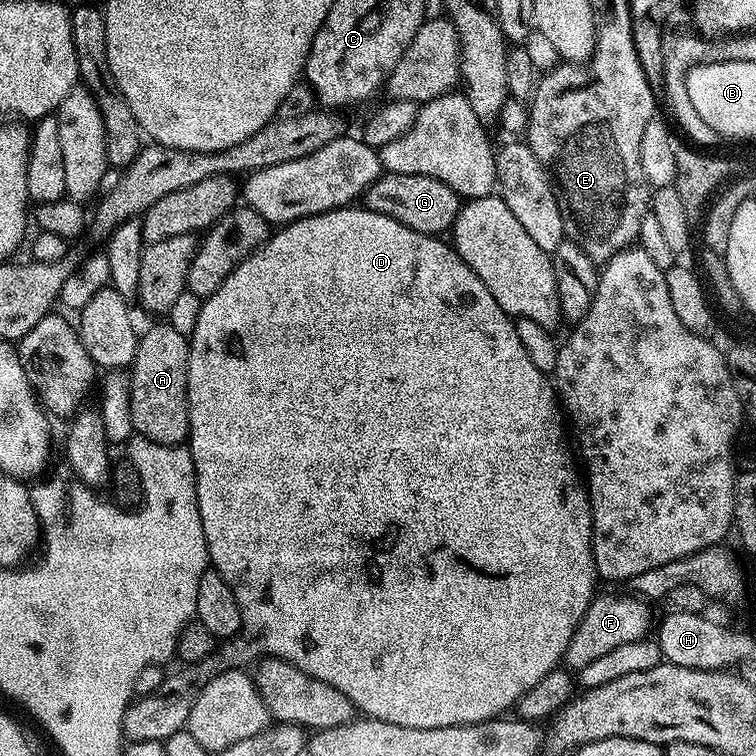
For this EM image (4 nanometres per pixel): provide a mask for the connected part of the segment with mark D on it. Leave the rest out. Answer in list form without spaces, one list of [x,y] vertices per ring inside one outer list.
[[[349,206],[349,207],[347,207],[347,208],[336,208],[336,209],[335,209],[335,210],[334,210],[334,211],[332,211],[332,212],[323,212],[323,213],[322,213],[322,214],[318,214],[318,215],[317,215],[317,216],[307,216],[307,217],[306,217],[306,218],[302,218],[302,219],[301,219],[301,220],[296,220],[296,221],[295,221],[295,222],[293,222],[293,223],[292,223],[292,224],[286,224],[286,225],[283,225],[283,227],[281,227],[281,228],[280,228],[280,229],[279,229],[279,230],[276,230],[276,231],[273,231],[273,232],[272,232],[272,233],[271,233],[271,235],[269,235],[269,237],[268,237],[268,241],[266,241],[266,243],[264,243],[264,244],[263,244],[263,246],[261,246],[261,248],[258,248],[258,249],[256,249],[256,251],[255,251],[255,252],[253,252],[253,253],[252,253],[252,255],[251,255],[251,256],[247,256],[247,257],[246,257],[246,259],[244,259],[244,260],[242,260],[242,261],[241,261],[241,262],[240,262],[240,264],[239,264],[239,266],[238,266],[238,267],[237,267],[237,268],[235,268],[235,269],[234,269],[234,271],[233,271],[233,272],[231,272],[231,273],[230,273],[230,275],[228,275],[228,276],[227,276],[227,278],[226,278],[226,279],[224,279],[224,281],[223,281],[223,282],[222,282],[222,286],[218,286],[218,290],[217,290],[217,291],[216,291],[216,292],[215,292],[215,293],[214,293],[214,294],[210,294],[210,295],[209,295],[209,296],[207,296],[207,298],[206,298],[206,299],[205,299],[205,300],[204,300],[204,301],[203,301],[203,303],[201,303],[201,306],[200,306],[200,313],[199,313],[199,314],[198,314],[198,322],[197,322],[197,323],[196,323],[196,324],[193,324],[193,325],[191,325],[191,328],[190,328],[190,339],[189,339],[189,342],[188,342],[188,439],[187,439],[187,441],[186,441],[186,446],[187,446],[187,448],[188,448],[188,449],[190,449],[190,450],[191,450],[191,452],[192,452],[192,461],[193,461],[193,462],[194,462],[194,470],[195,470],[195,471],[196,471],[196,493],[197,493],[197,494],[198,494],[198,510],[199,510],[199,511],[200,511],[200,513],[201,513],[201,514],[202,514],[202,530],[203,530],[203,531],[204,531],[204,537],[205,537],[205,538],[206,538],[206,546],[207,546],[207,547],[208,547],[208,559],[209,559],[209,561],[210,561],[210,564],[211,564],[211,567],[212,567],[212,568],[213,568],[213,569],[214,569],[214,570],[215,570],[215,571],[216,571],[216,572],[217,572],[217,574],[218,574],[218,575],[220,575],[220,576],[221,576],[221,578],[222,578],[222,579],[223,579],[223,580],[224,580],[224,581],[225,581],[225,582],[226,582],[226,586],[230,586],[230,590],[234,590],[234,598],[238,598],[238,610],[239,610],[239,611],[240,611],[240,613],[241,613],[241,614],[242,614],[242,622],[243,622],[243,623],[244,623],[244,627],[243,627],[243,631],[244,631],[244,632],[245,632],[245,633],[247,633],[247,632],[249,632],[249,634],[250,634],[250,635],[252,635],[252,636],[253,636],[253,638],[254,638],[254,639],[256,639],[256,640],[257,640],[257,642],[258,642],[258,643],[260,643],[260,644],[261,644],[261,646],[262,646],[262,647],[264,647],[264,648],[265,648],[265,650],[266,650],[266,651],[268,651],[268,652],[265,652],[265,653],[267,653],[267,655],[268,655],[268,656],[269,656],[269,657],[272,657],[272,658],[275,658],[275,659],[277,659],[277,660],[285,660],[285,661],[286,661],[286,662],[290,662],[290,663],[291,663],[291,664],[293,664],[293,665],[294,665],[294,666],[298,666],[298,670],[302,670],[302,671],[303,671],[303,672],[305,672],[305,673],[306,673],[306,675],[308,675],[308,676],[309,676],[309,677],[310,677],[310,678],[318,678],[318,682],[326,682],[326,683],[327,683],[327,684],[329,684],[329,685],[330,685],[330,686],[334,686],[334,690],[342,690],[342,694],[346,694],[346,698],[350,698],[350,702],[351,702],[351,703],[352,703],[352,704],[353,704],[353,705],[354,705],[354,707],[355,707],[355,708],[357,708],[357,710],[359,710],[359,711],[360,711],[360,712],[361,712],[361,713],[363,713],[363,715],[364,715],[364,716],[365,716],[365,717],[368,717],[368,718],[371,718],[371,719],[374,719],[374,720],[381,720],[381,721],[382,721],[382,722],[390,722],[390,723],[391,723],[391,724],[393,724],[393,725],[394,725],[394,726],[410,726],[410,727],[411,727],[411,728],[445,728],[445,727],[446,727],[446,726],[458,726],[458,725],[459,725],[459,724],[480,724],[480,723],[481,723],[481,722],[483,722],[483,721],[484,721],[484,720],[494,720],[494,719],[497,719],[497,718],[500,718],[500,717],[503,717],[503,716],[504,716],[504,715],[505,715],[505,713],[507,713],[507,712],[504,712],[504,711],[506,711],[506,710],[507,710],[507,708],[508,708],[508,711],[509,711],[509,709],[511,709],[511,708],[512,708],[512,707],[513,707],[513,706],[515,706],[515,705],[516,705],[516,703],[517,703],[517,702],[518,702],[518,698],[522,698],[522,694],[526,694],[526,690],[530,690],[530,686],[534,686],[534,685],[535,685],[535,684],[536,684],[536,683],[537,683],[537,682],[538,682],[538,681],[540,681],[540,680],[541,680],[541,679],[542,679],[542,678],[546,678],[546,674],[550,674],[550,673],[551,673],[551,672],[552,672],[552,671],[553,671],[553,670],[554,670],[554,669],[556,669],[556,667],[557,667],[557,666],[558,666],[558,665],[559,665],[559,664],[560,664],[560,663],[561,663],[561,661],[563,661],[563,658],[564,658],[564,651],[565,651],[565,650],[566,650],[566,646],[570,646],[570,638],[574,638],[574,630],[575,630],[575,629],[576,629],[576,627],[577,627],[577,626],[578,626],[578,622],[579,622],[579,621],[580,621],[580,620],[581,620],[581,619],[582,619],[582,618],[583,618],[583,617],[584,617],[584,615],[585,615],[585,614],[586,614],[586,610],[587,610],[587,609],[588,609],[588,607],[590,607],[590,605],[592,605],[592,602],[593,602],[593,599],[594,599],[594,593],[595,593],[595,592],[596,592],[596,591],[597,591],[597,589],[596,589],[596,590],[595,590],[595,588],[596,588],[596,584],[597,584],[597,585],[598,585],[598,577],[597,577],[597,574],[596,574],[596,563],[595,563],[595,562],[594,562],[594,554],[593,554],[593,553],[592,553],[592,507],[591,507],[591,506],[590,506],[590,502],[589,502],[589,501],[588,501],[588,490],[587,490],[587,487],[586,487],[586,484],[585,484],[585,481],[584,481],[584,480],[583,480],[583,479],[582,479],[582,472],[581,472],[581,469],[580,469],[580,472],[579,472],[579,470],[578,470],[578,469],[576,469],[576,464],[575,464],[575,462],[574,462],[574,461],[572,461],[572,452],[571,452],[571,450],[570,450],[570,449],[568,449],[568,440],[567,440],[567,438],[566,438],[566,437],[564,437],[564,428],[565,428],[565,432],[566,432],[566,416],[565,416],[565,413],[564,413],[564,412],[563,412],[563,411],[562,411],[562,405],[561,405],[561,403],[560,403],[560,401],[559,401],[559,399],[558,399],[558,396],[557,396],[557,393],[556,393],[556,392],[555,392],[555,391],[554,391],[554,384],[553,384],[553,381],[552,381],[552,380],[551,380],[551,379],[549,379],[549,377],[548,377],[548,376],[547,376],[547,375],[545,375],[545,373],[543,373],[543,372],[540,372],[540,371],[539,371],[539,370],[538,370],[538,366],[534,366],[534,362],[530,362],[530,358],[529,358],[529,356],[528,356],[528,355],[526,355],[526,349],[525,349],[525,348],[524,348],[524,347],[523,347],[523,346],[522,346],[522,342],[521,342],[521,340],[519,340],[519,338],[518,338],[518,330],[517,330],[517,329],[516,329],[516,320],[515,320],[515,319],[513,319],[513,317],[511,317],[511,316],[509,316],[509,315],[508,315],[508,313],[506,313],[506,312],[504,312],[504,311],[503,311],[503,310],[502,310],[502,306],[498,306],[498,302],[494,302],[494,294],[490,294],[490,290],[486,290],[486,286],[485,286],[485,285],[484,285],[484,283],[483,283],[483,282],[481,282],[481,281],[480,281],[480,279],[479,279],[479,278],[478,278],[478,274],[474,274],[474,270],[470,270],[470,266],[466,266],[466,262],[465,262],[465,261],[464,261],[464,260],[463,260],[463,259],[462,259],[462,257],[460,257],[460,255],[459,255],[459,254],[457,254],[457,253],[456,253],[456,249],[455,249],[455,247],[453,247],[453,245],[452,245],[452,244],[451,244],[451,243],[448,243],[448,242],[445,242],[445,244],[443,244],[443,242],[442,242],[442,241],[443,241],[443,239],[440,239],[440,238],[437,238],[437,237],[434,237],[434,236],[427,236],[427,235],[426,235],[426,234],[422,234],[422,233],[421,233],[421,232],[419,232],[419,231],[418,231],[418,230],[410,230],[410,229],[409,229],[409,228],[407,228],[407,226],[406,226],[406,225],[404,225],[404,224],[403,224],[403,223],[402,223],[402,222],[398,222],[398,221],[397,221],[397,220],[395,220],[395,219],[394,219],[394,218],[390,218],[390,217],[389,217],[389,216],[387,216],[387,215],[386,215],[386,214],[378,214],[378,213],[377,213],[377,212],[372,212],[372,211],[370,211],[370,210],[369,210],[369,208],[366,208],[366,207],[363,207],[363,206]]]

